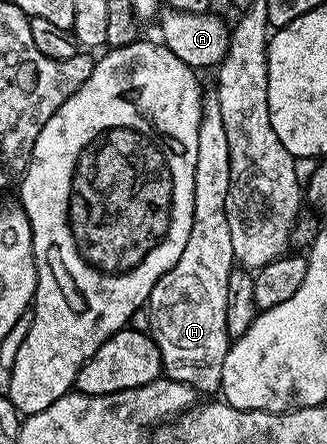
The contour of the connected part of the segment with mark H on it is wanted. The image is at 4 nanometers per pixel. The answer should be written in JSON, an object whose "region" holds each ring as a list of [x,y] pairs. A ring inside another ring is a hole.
{"region":[[[214,95],[203,98],[204,110],[198,127],[198,167],[194,171],[194,215],[190,227],[190,239],[174,263],[174,267],[150,291],[146,302],[148,329],[160,352],[162,373],[178,383],[189,385],[197,394],[216,393],[222,383],[222,363],[230,338],[226,331],[226,287],[228,277],[234,268],[234,258],[230,247],[230,223],[226,219],[226,195],[230,191],[230,147],[226,143],[226,127],[222,123],[222,111]]]}

